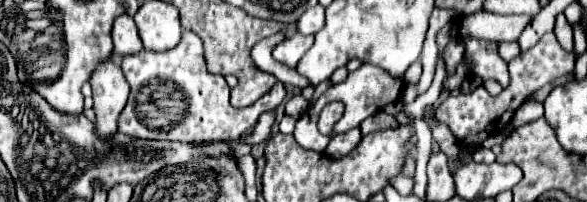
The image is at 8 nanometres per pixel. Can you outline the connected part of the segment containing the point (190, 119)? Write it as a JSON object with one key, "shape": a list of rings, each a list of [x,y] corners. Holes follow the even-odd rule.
{"shape":[[[190,31],[182,33],[182,41],[174,49],[170,49],[166,53],[156,53],[156,51],[142,49],[136,55],[124,57],[120,67],[122,67],[122,73],[124,73],[126,81],[130,83],[128,105],[124,107],[124,111],[120,115],[120,133],[132,131],[128,135],[138,137],[138,139],[164,139],[164,141],[188,141],[188,143],[238,139],[238,137],[242,137],[244,133],[248,133],[256,125],[256,119],[258,119],[260,113],[276,109],[287,95],[284,83],[278,81],[254,105],[248,105],[248,107],[242,107],[242,109],[232,107],[230,105],[230,87],[228,87],[226,79],[222,75],[210,75],[206,71],[202,43],[194,41],[194,33],[190,33]],[[150,79],[174,81],[182,89],[182,93],[188,95],[188,109],[184,113],[184,119],[174,129],[170,129],[170,131],[146,129],[146,125],[142,125],[142,121],[138,121],[138,117],[134,113],[134,97],[138,95],[140,87],[146,85],[146,81],[150,81]]]}

